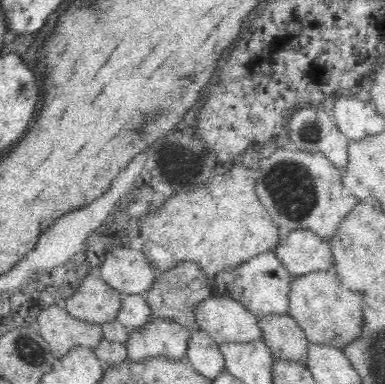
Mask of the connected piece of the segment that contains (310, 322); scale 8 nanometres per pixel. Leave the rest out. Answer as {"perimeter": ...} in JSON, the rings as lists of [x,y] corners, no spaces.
{"perimeter":[[[316,270],[292,276],[289,281],[287,313],[295,319],[309,342],[342,348],[359,334],[361,306],[357,294],[357,291],[348,289],[338,281],[332,270]]]}

